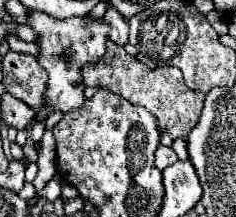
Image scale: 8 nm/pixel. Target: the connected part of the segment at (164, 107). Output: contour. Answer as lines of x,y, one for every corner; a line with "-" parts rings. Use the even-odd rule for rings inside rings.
112,40
106,46
106,58
98,66
86,66
86,86
100,86
106,90
112,90
114,94
120,94
134,106
144,106
148,112
152,112
158,118
160,130
168,132
172,138
188,138
188,132
196,126
202,106
204,106
204,94
190,90
184,84
182,72
178,68
160,66
160,68
148,68
140,60
136,60
118,44

